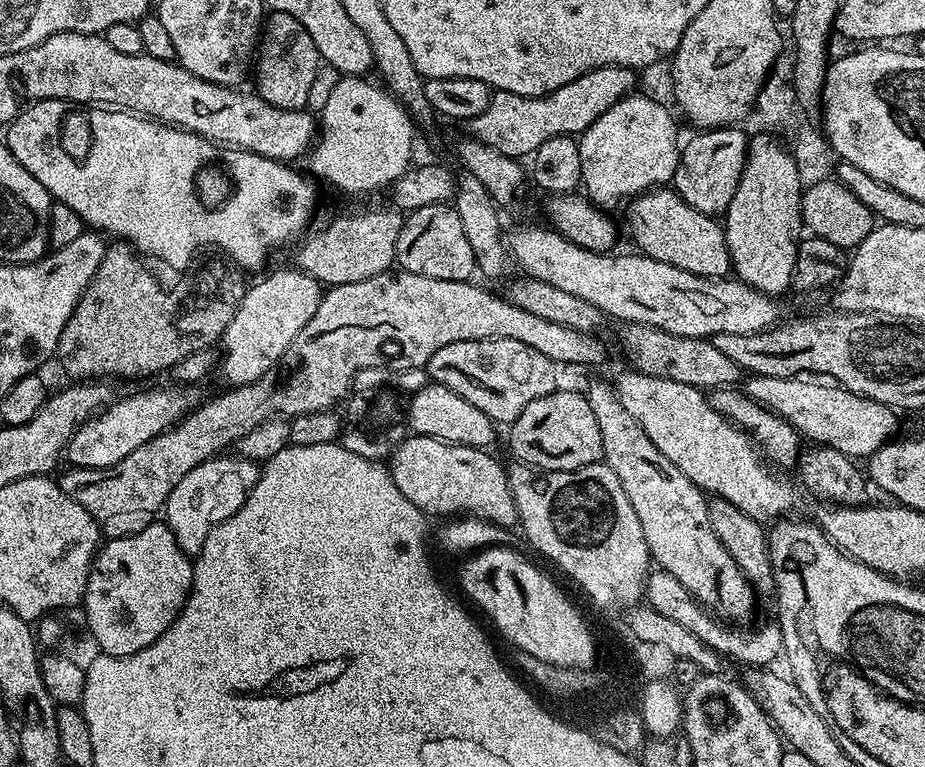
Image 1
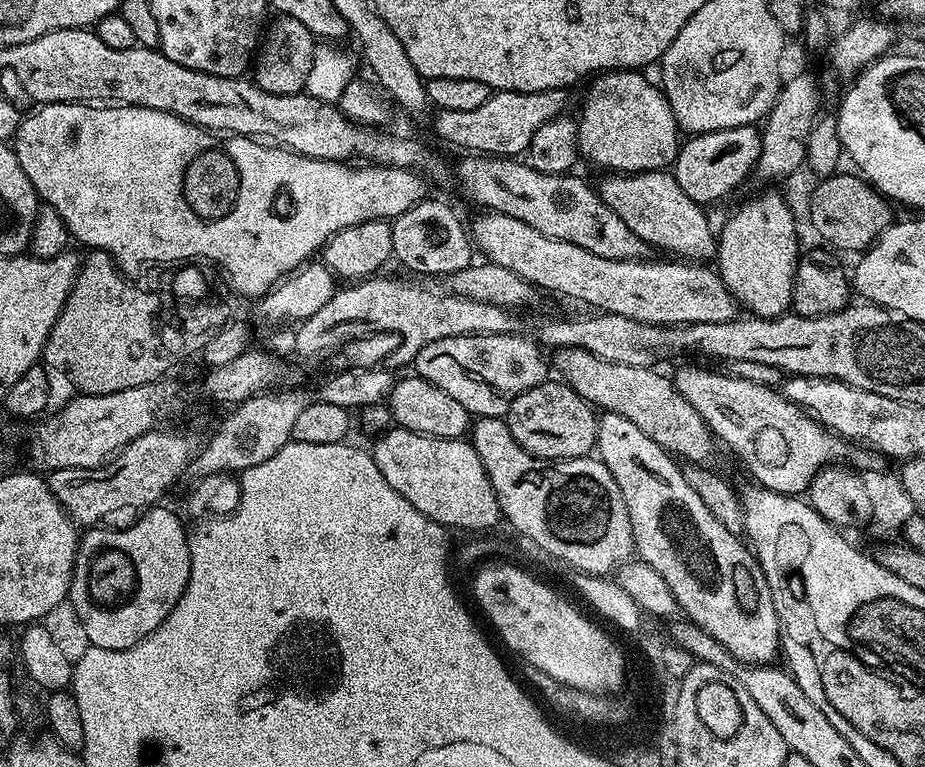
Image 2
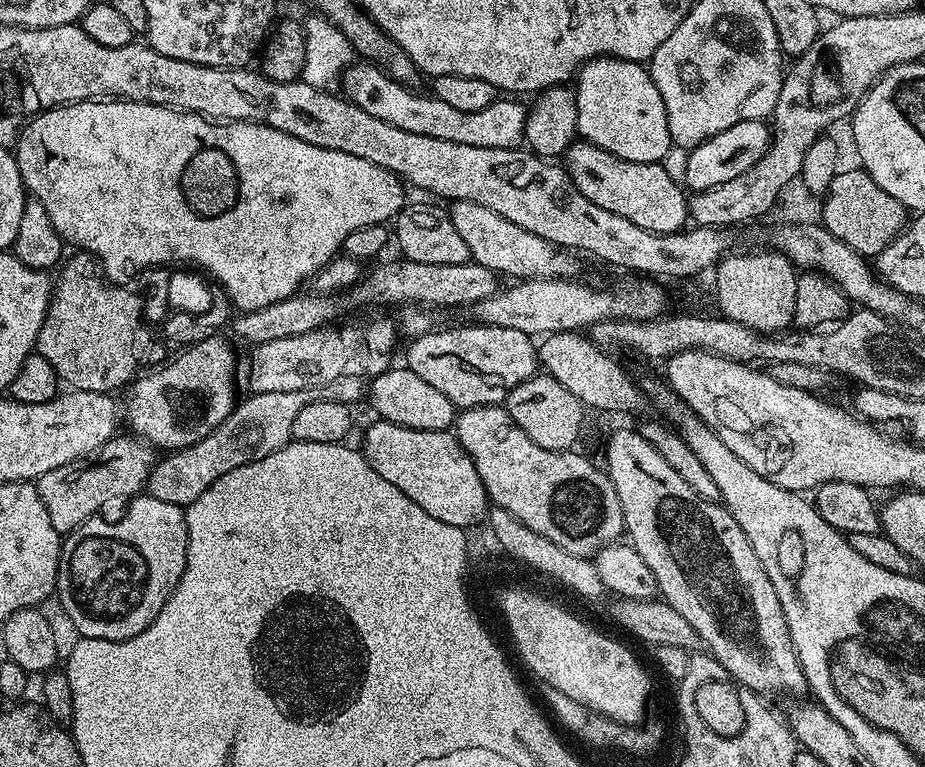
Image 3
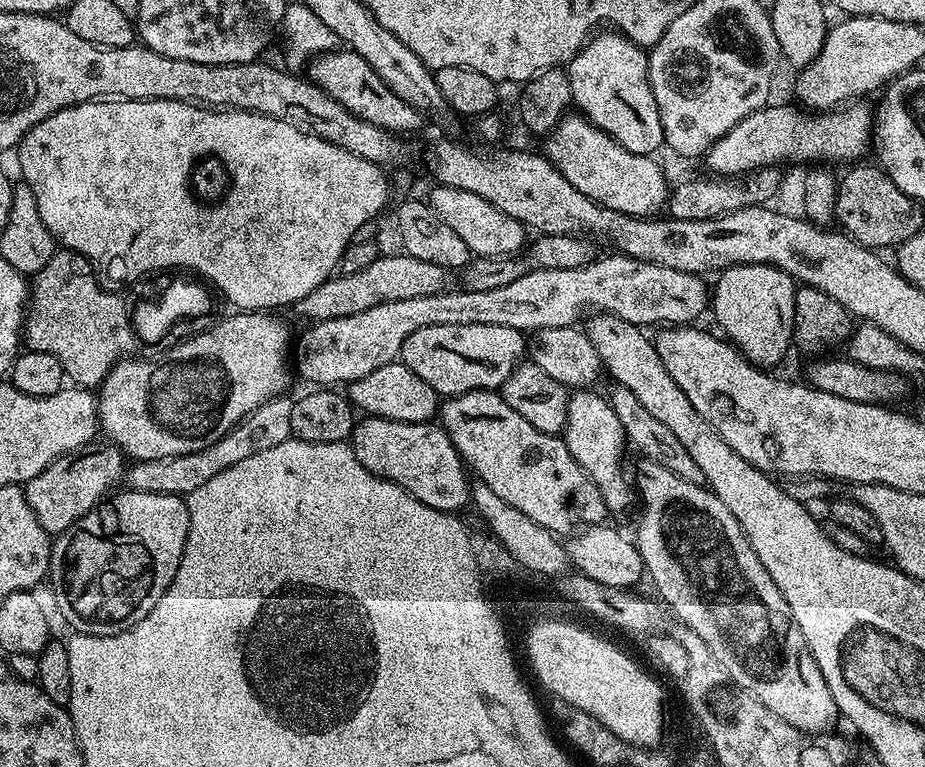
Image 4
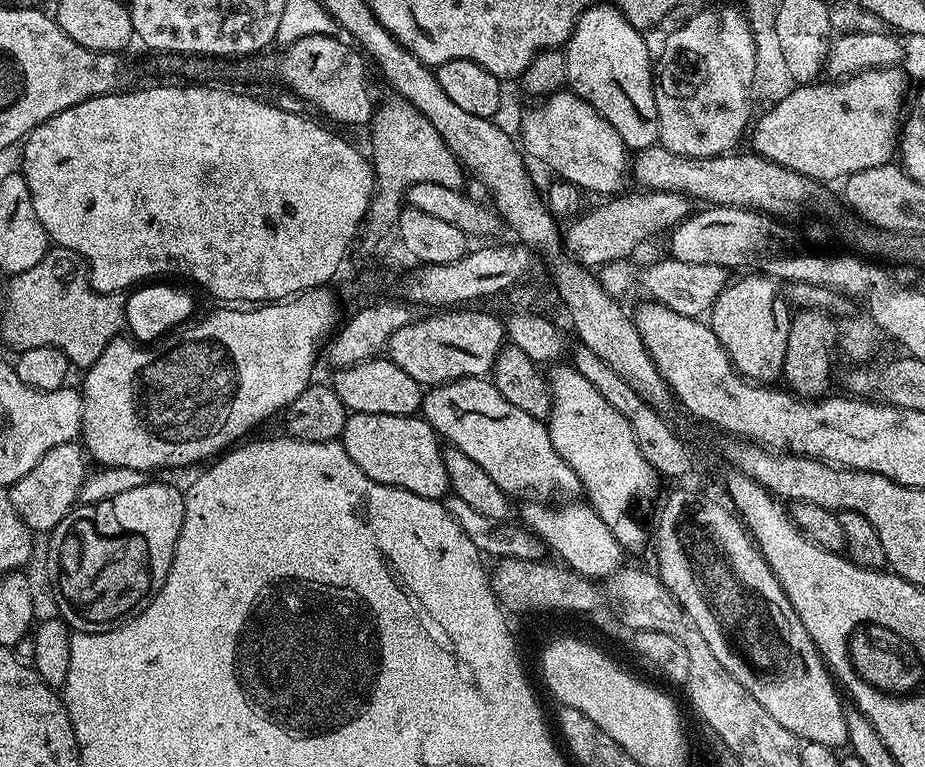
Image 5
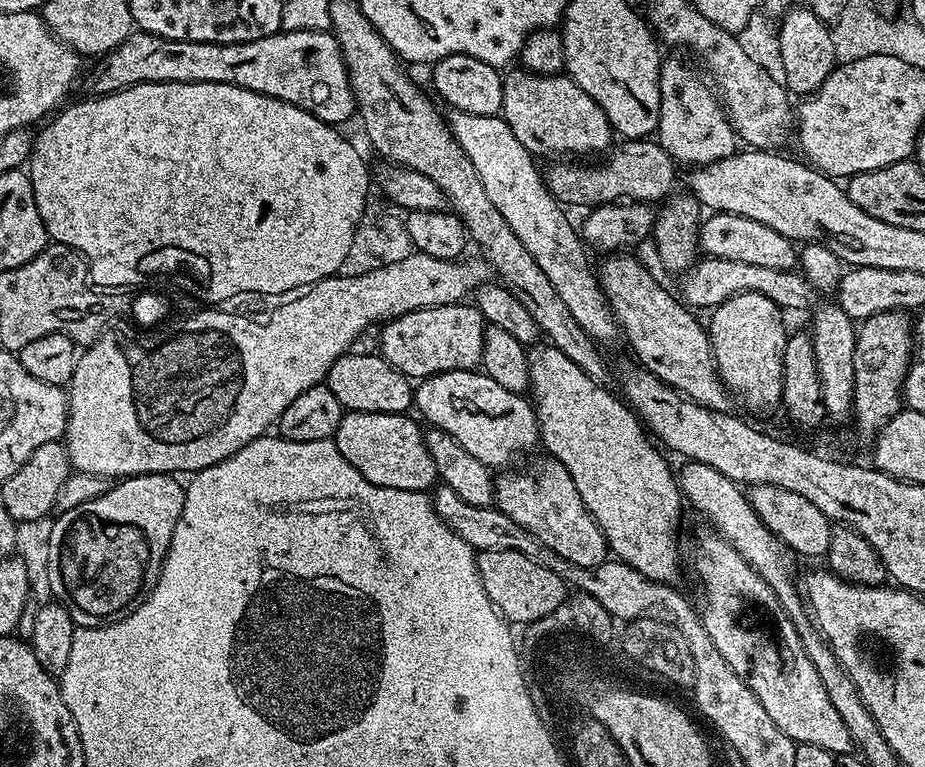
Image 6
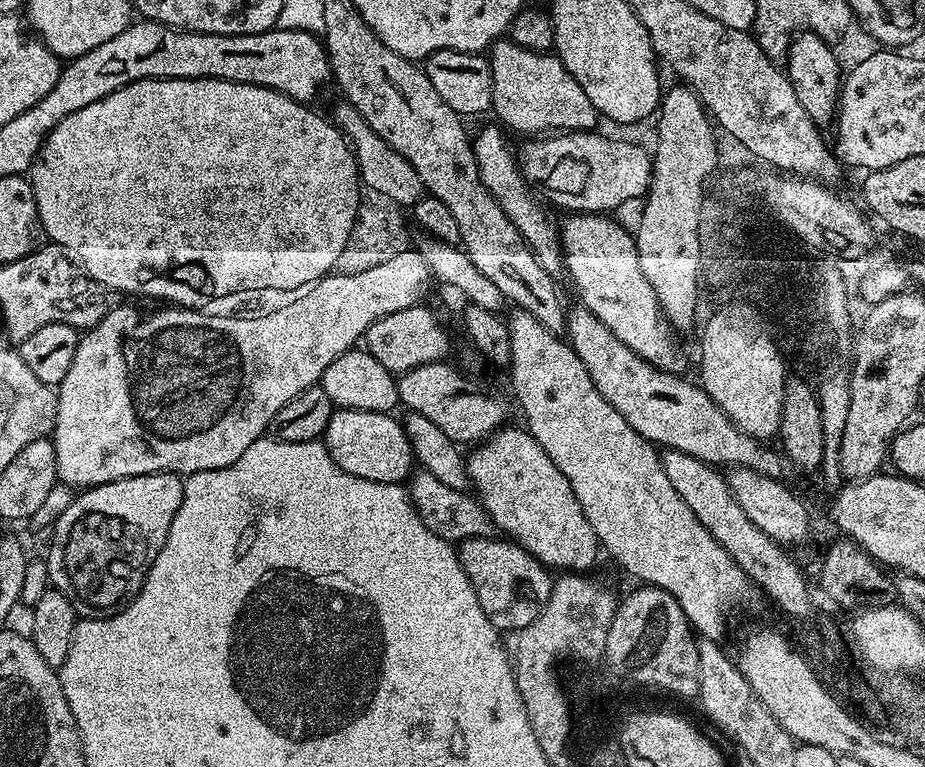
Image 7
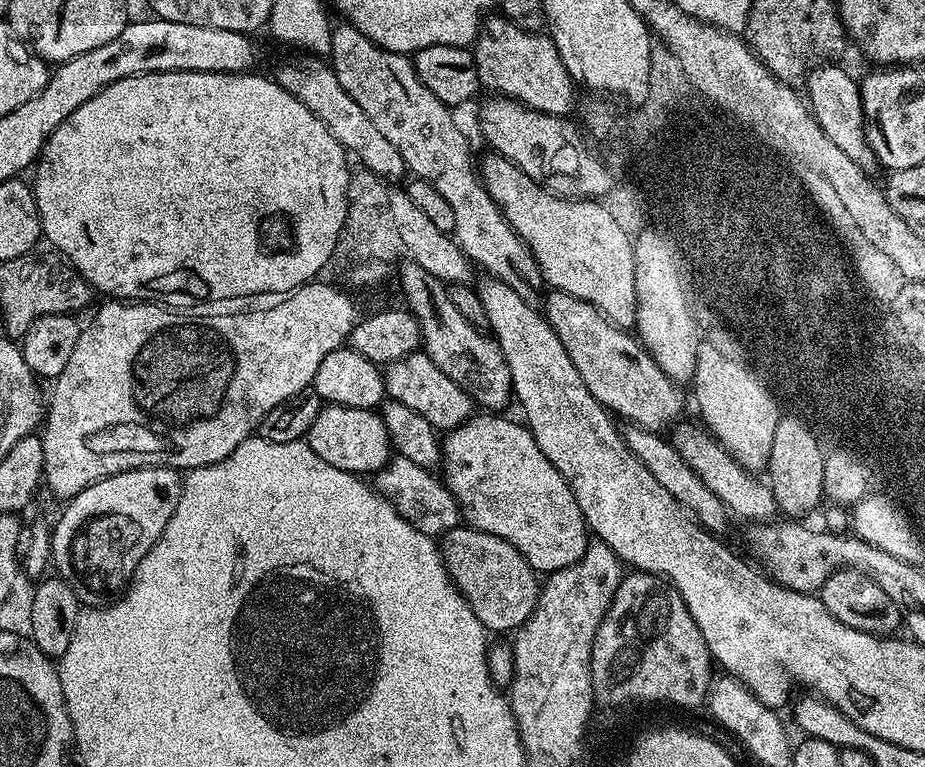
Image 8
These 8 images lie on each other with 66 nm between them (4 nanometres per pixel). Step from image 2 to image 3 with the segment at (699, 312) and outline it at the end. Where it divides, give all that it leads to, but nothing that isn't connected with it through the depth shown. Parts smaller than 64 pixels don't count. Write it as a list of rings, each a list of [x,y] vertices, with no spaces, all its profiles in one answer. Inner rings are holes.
[[[454,200],[450,204],[450,215],[454,230],[458,230],[458,234],[462,234],[462,239],[466,241],[471,259],[491,272],[505,272],[512,276],[508,278],[520,280],[563,280],[577,275],[580,264],[576,260],[579,259],[571,251],[538,238],[538,234],[530,234],[530,230],[522,230],[522,226],[514,226],[510,218],[494,214],[494,210],[487,206],[478,206],[478,202]]]

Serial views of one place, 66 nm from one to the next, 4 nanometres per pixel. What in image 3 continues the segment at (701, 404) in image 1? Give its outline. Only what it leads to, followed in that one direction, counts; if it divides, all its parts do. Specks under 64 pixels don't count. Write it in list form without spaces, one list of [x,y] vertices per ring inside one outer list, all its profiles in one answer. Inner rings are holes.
[[[553,332],[551,336],[543,337],[538,344],[538,364],[547,375],[562,382],[562,386],[566,386],[566,390],[570,390],[570,394],[574,394],[574,398],[578,398],[585,409],[597,408],[600,412],[636,412],[646,404],[641,385],[632,381],[631,374],[612,357],[612,354],[580,332]]]

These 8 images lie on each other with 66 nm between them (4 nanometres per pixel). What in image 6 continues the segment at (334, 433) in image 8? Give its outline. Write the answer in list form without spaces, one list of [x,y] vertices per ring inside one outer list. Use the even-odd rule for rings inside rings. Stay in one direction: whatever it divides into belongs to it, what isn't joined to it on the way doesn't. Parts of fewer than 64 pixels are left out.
[[[345,411],[334,437],[342,458],[374,486],[427,493],[438,480],[436,463],[428,449],[425,429],[416,428],[410,417],[399,412]]]

